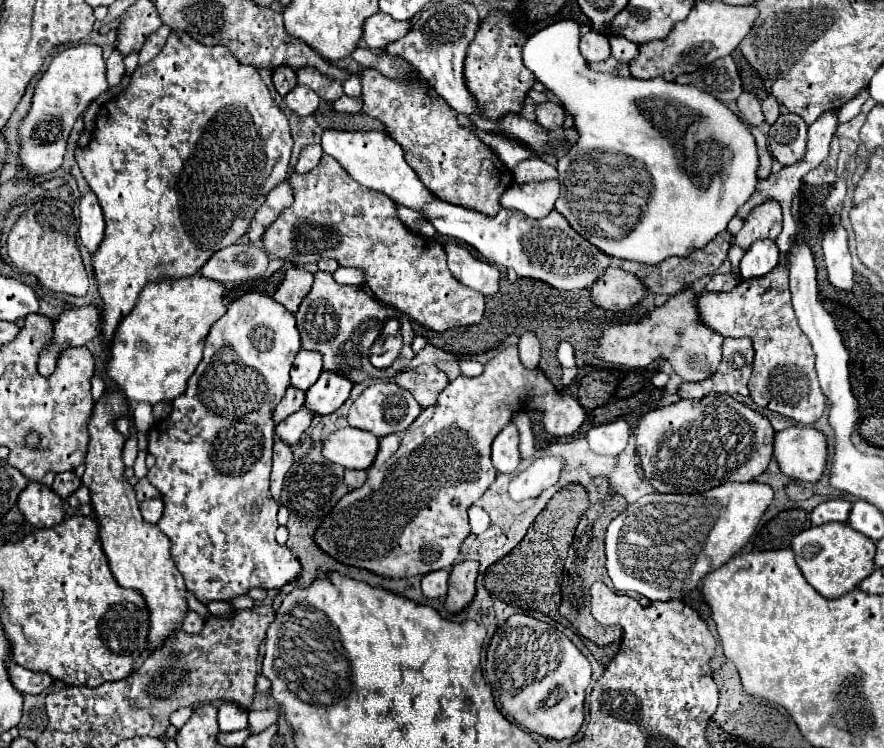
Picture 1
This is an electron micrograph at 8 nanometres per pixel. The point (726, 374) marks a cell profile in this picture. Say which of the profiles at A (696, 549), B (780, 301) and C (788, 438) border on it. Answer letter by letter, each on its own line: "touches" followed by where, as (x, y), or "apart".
A: apart
B: touches (753, 356)
C: apart

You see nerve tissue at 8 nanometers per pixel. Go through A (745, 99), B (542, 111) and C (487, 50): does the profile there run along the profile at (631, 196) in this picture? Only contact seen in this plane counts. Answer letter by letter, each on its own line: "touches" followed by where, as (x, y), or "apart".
A: touches (742, 120)
B: touches (563, 108)
C: touches (525, 64)

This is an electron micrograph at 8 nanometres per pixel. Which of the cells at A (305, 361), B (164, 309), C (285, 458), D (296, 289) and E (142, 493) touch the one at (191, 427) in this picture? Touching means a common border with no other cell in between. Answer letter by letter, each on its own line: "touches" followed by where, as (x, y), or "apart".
A: touches (292, 366)
B: touches (202, 353)
C: touches (270, 473)
D: touches (283, 305)
E: touches (154, 487)

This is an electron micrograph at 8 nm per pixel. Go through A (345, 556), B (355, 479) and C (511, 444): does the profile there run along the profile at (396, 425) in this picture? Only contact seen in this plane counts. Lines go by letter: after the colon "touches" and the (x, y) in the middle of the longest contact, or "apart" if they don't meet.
A: touches (413, 421)
B: apart
C: apart

